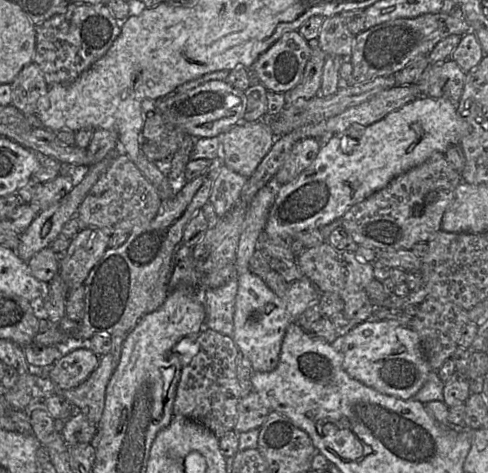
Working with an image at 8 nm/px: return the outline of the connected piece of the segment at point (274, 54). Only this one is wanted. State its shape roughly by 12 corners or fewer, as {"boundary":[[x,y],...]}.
{"boundary":[[283,34],[252,64],[267,91],[286,93],[301,80],[310,46]]}

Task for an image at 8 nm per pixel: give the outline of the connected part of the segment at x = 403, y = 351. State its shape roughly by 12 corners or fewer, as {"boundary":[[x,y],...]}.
{"boundary":[[369,319],[343,337],[343,369],[412,399],[432,371],[418,334]]}

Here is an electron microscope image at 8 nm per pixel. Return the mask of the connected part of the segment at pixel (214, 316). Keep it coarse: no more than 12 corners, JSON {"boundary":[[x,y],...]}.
{"boundary":[[236,278],[204,288],[204,328],[232,337]]}

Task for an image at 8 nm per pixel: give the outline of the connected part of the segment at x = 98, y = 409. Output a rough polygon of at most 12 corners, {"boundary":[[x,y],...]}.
{"boundary":[[126,335],[111,337],[111,351],[90,376],[63,390],[73,408],[95,425]]}

